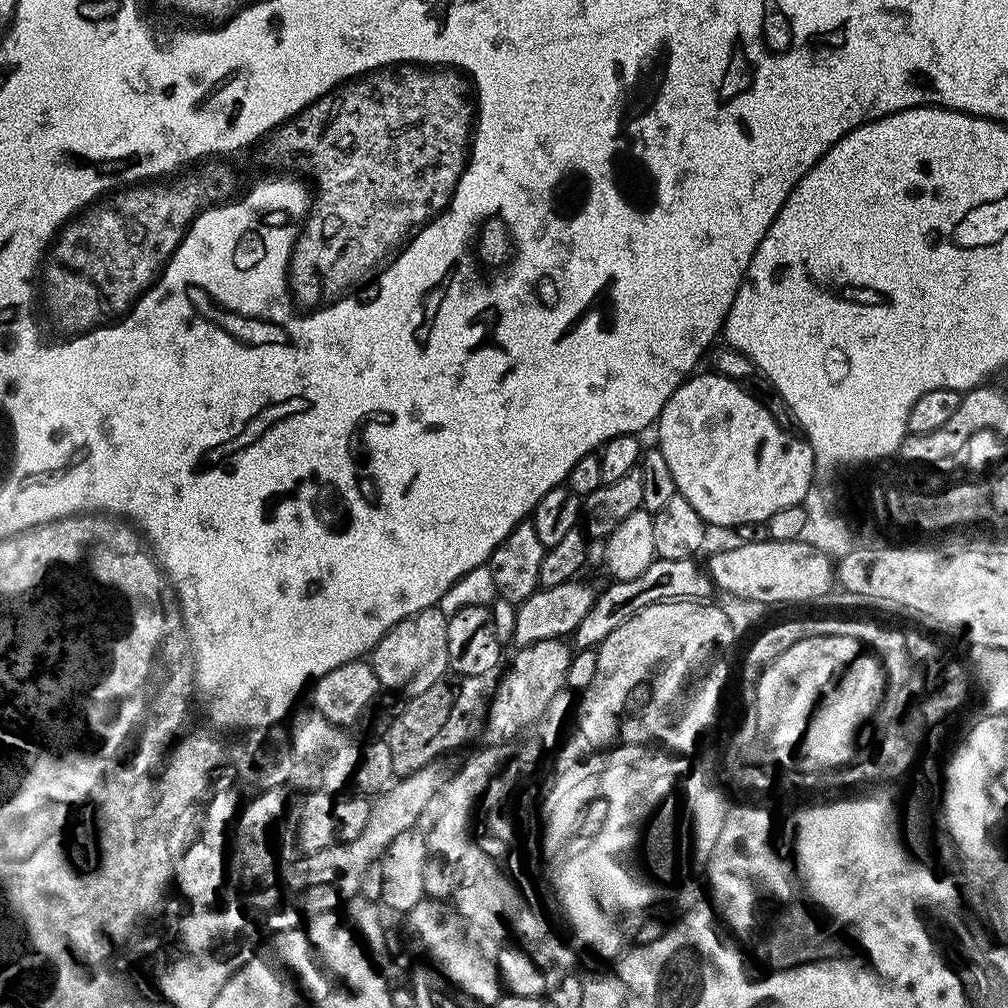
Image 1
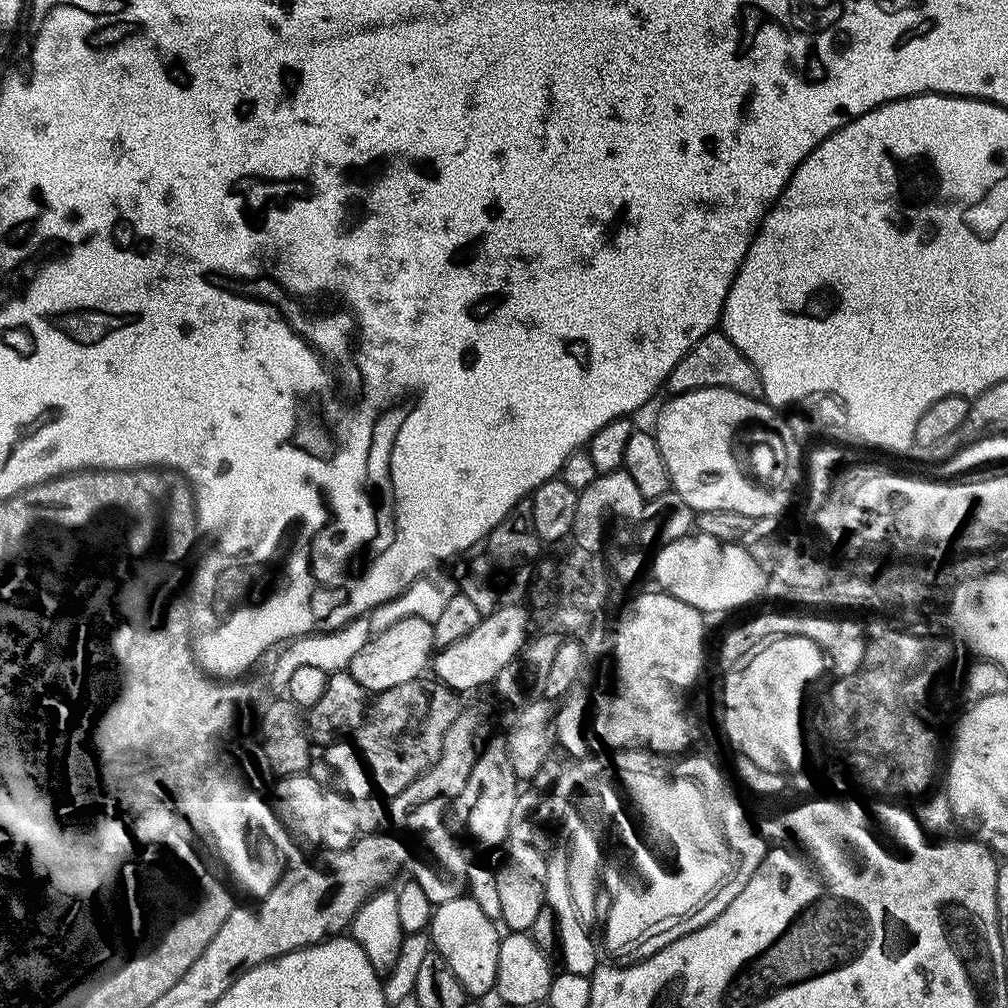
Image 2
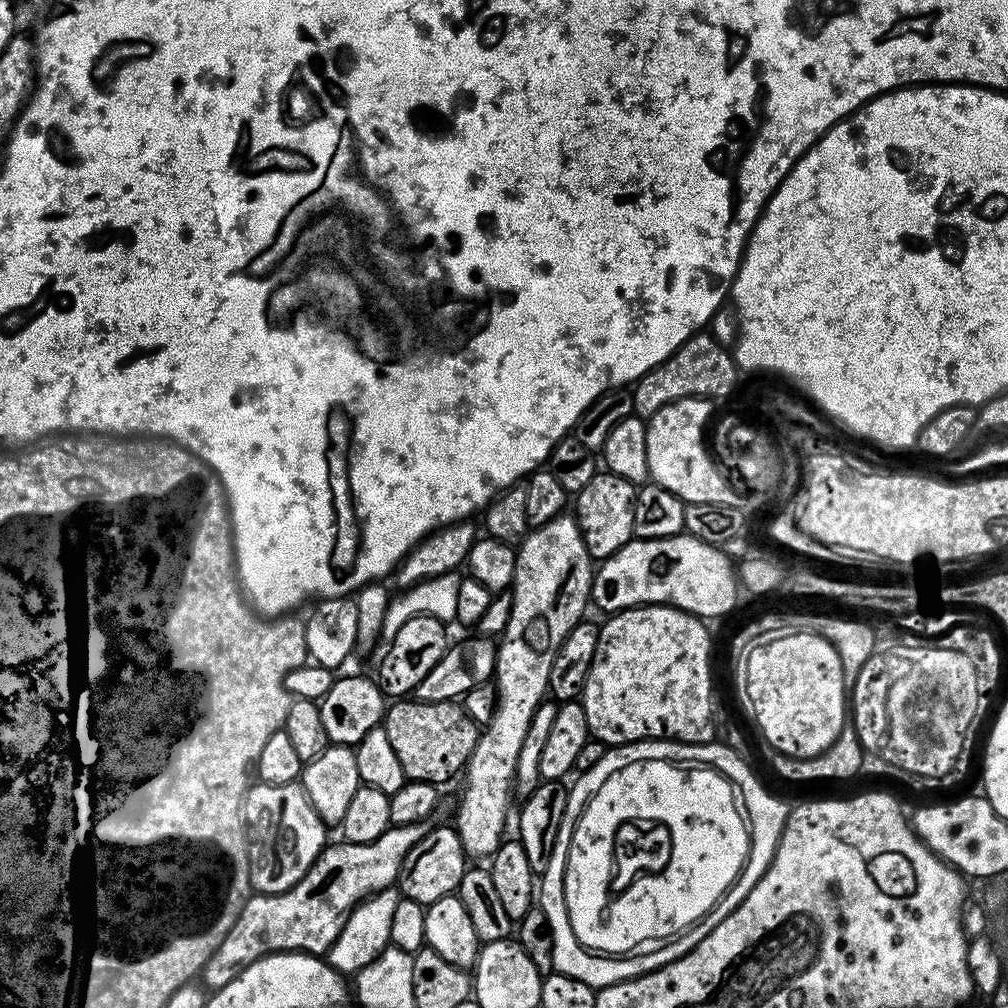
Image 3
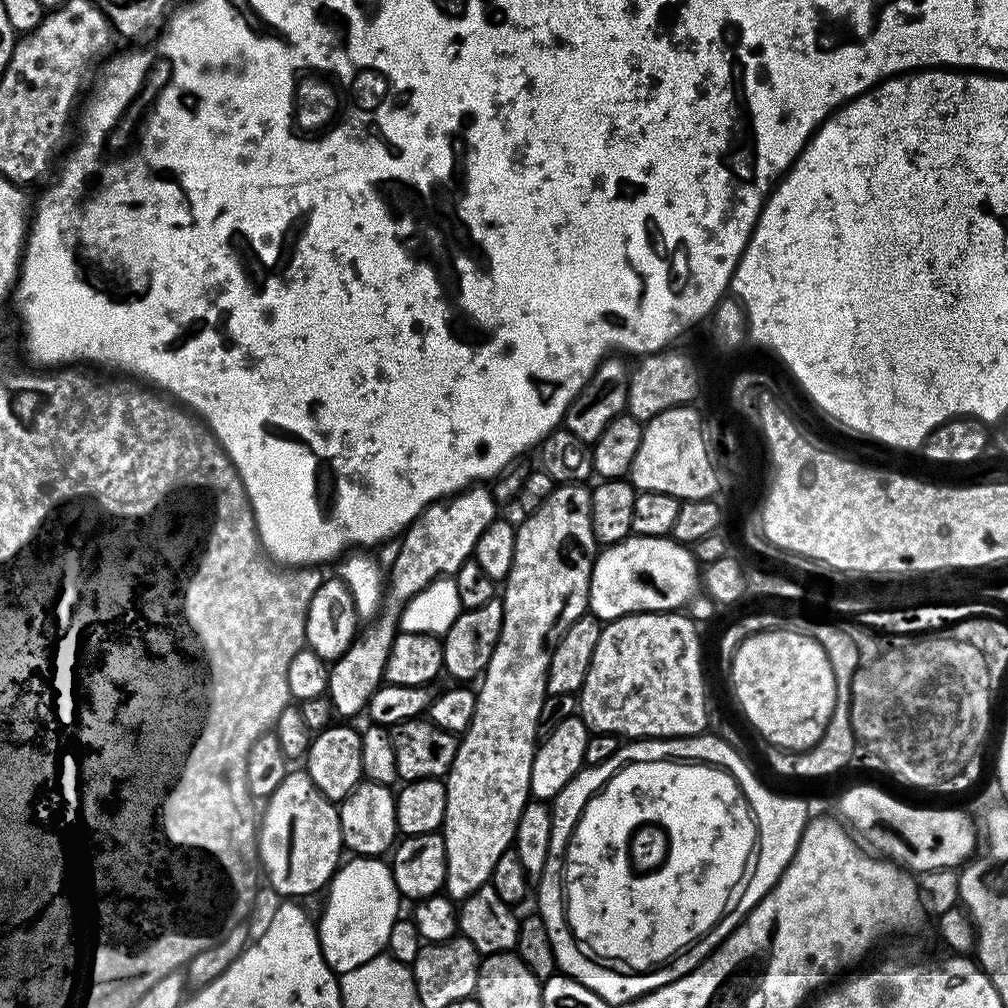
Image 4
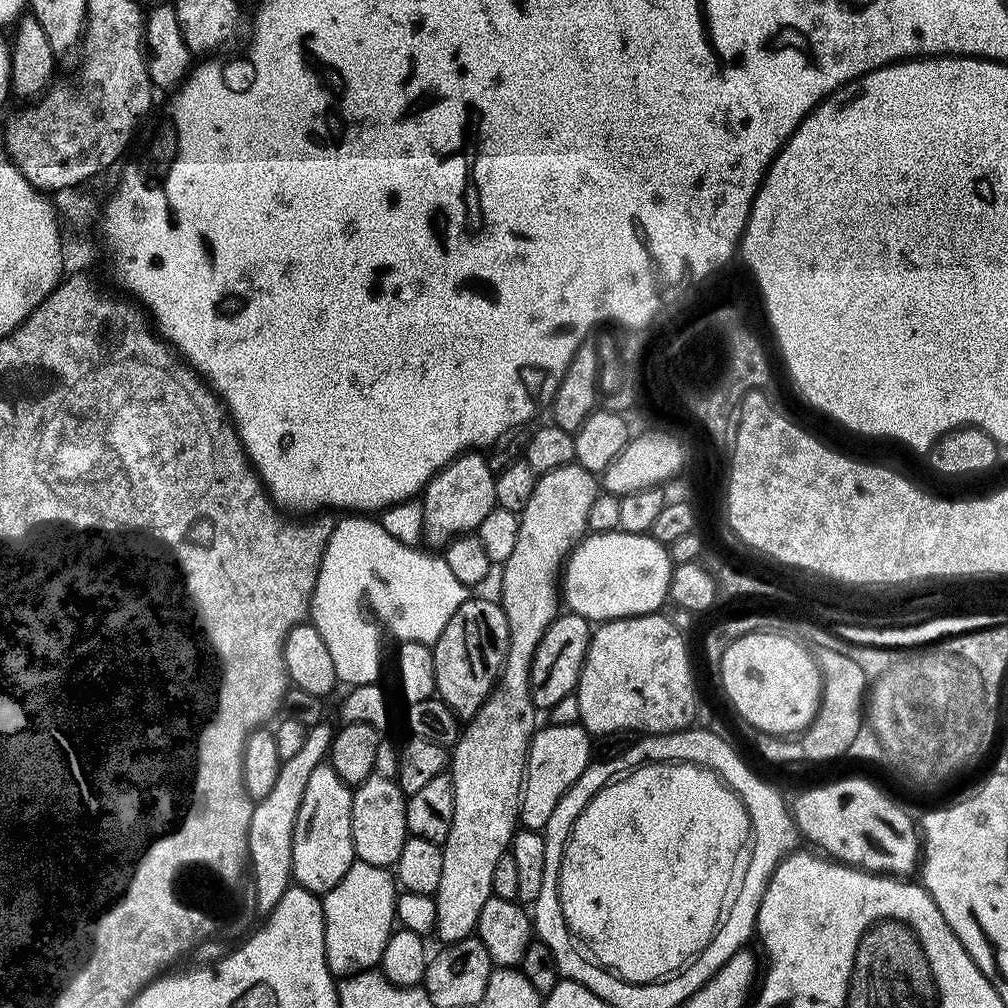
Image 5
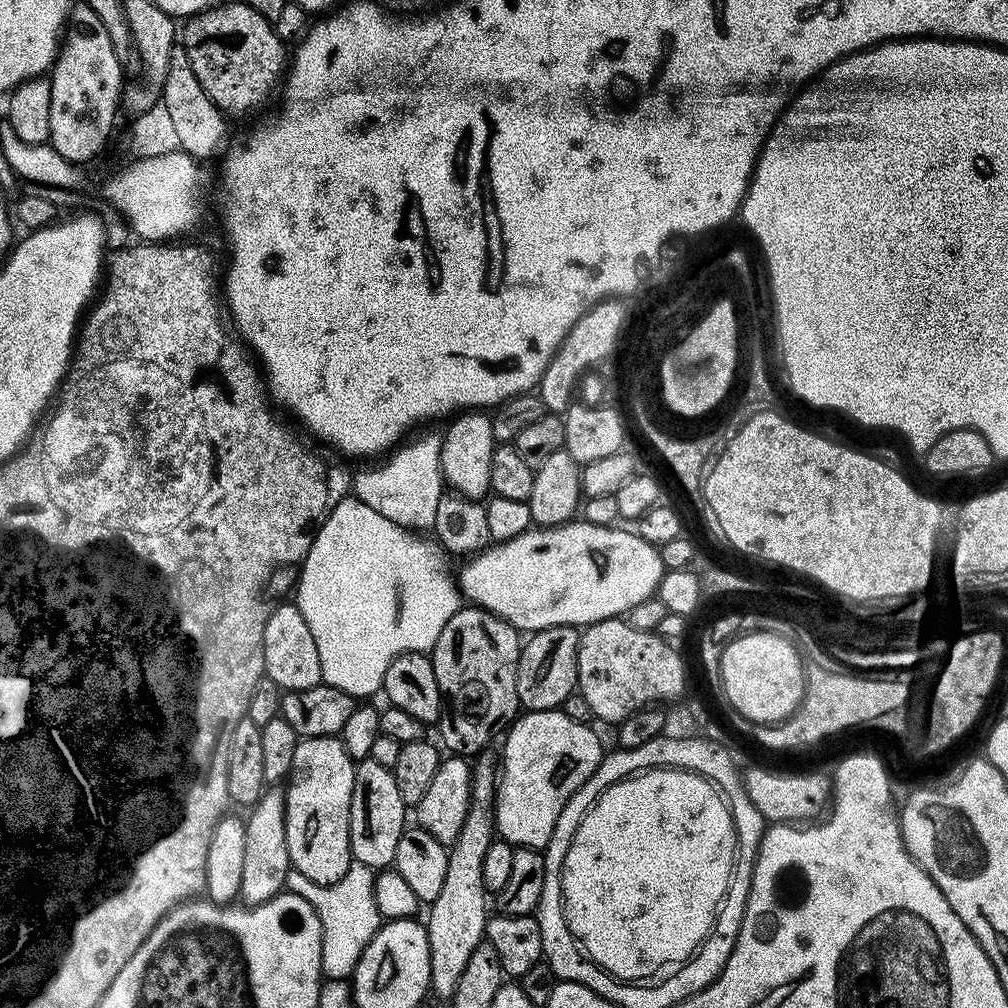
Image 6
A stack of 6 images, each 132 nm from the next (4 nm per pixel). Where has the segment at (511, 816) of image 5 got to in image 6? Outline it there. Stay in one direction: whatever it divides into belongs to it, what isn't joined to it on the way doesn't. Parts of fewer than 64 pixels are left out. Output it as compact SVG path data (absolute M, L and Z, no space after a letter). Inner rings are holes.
M488 754L481 755L475 761L472 770L472 809L469 810L466 822L462 826L462 834L458 834L458 838L450 846L442 891L427 909L426 927L430 942L432 979L430 992L433 997L436 995L444 1002L451 1001L456 992L458 978L462 978L462 970L466 970L466 962L470 954L474 954L474 946L478 946L481 940L485 939L484 928L488 925L490 900L482 882L482 861L485 860L486 850L490 848L494 839L494 801L497 783L497 761L492 761Z

